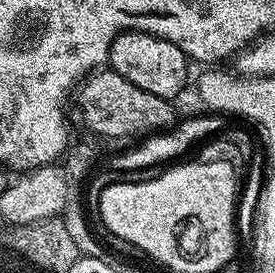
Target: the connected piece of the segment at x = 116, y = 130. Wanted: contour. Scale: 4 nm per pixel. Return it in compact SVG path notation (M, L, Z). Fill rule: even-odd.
M107 67L97 69L80 82L74 93L74 101L80 104L80 117L90 132L97 133L100 137L117 137L124 141L120 143L132 143L154 133L163 133L178 120L172 101L150 95L150 91L134 87L134 83L126 83L122 75Z

